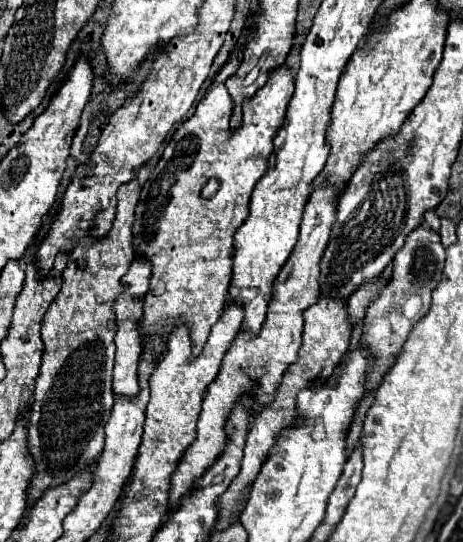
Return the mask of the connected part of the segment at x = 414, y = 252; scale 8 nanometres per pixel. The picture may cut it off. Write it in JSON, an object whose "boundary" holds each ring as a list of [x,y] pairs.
{"boundary":[[[424,224],[416,226],[404,246],[394,256],[394,274],[390,284],[384,288],[384,292],[368,306],[364,316],[364,334],[362,344],[366,344],[378,364],[374,366],[374,372],[370,372],[370,380],[366,384],[366,392],[370,392],[374,386],[382,382],[382,376],[392,368],[394,356],[402,350],[402,344],[406,336],[410,334],[410,328],[414,322],[418,322],[430,308],[430,296],[432,288],[442,278],[442,264],[444,264],[444,246],[440,242],[440,236],[434,230],[428,230]]]}

